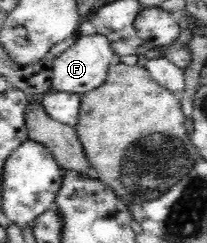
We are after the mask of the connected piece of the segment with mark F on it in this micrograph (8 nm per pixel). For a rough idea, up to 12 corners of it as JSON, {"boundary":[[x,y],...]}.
{"boundary":[[79,35],[52,65],[52,90],[84,94],[119,63],[108,37]]}

